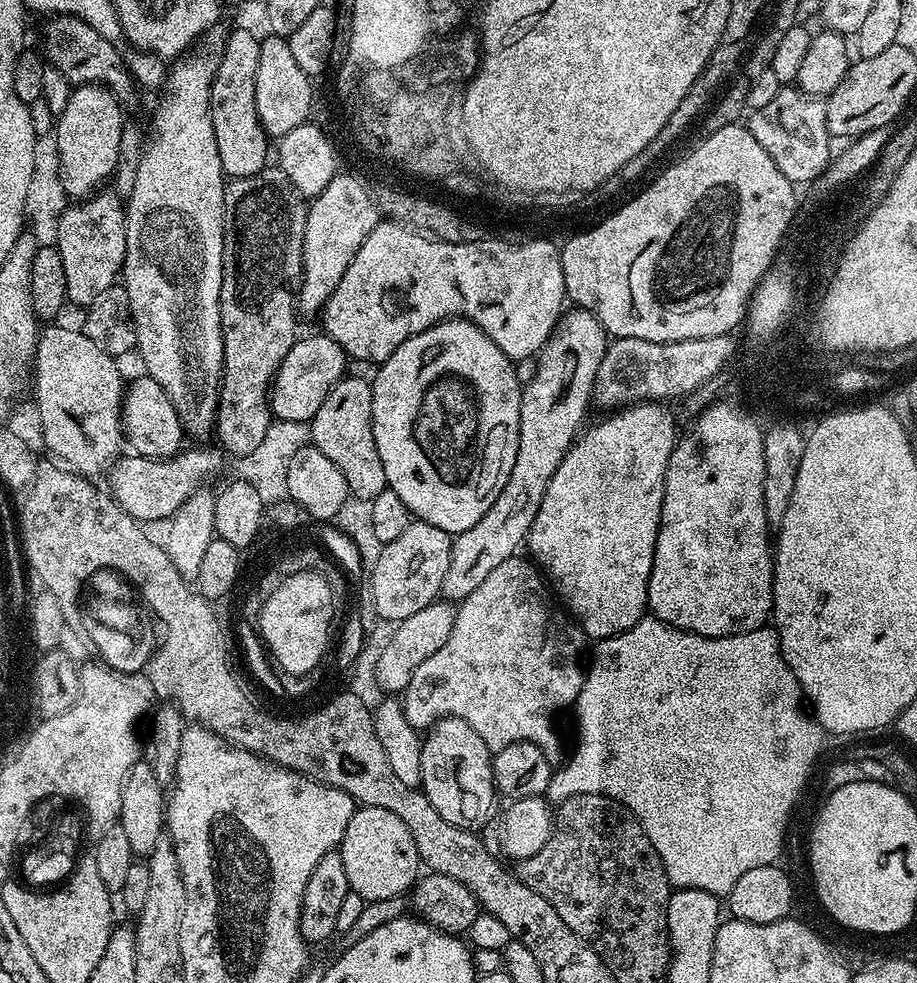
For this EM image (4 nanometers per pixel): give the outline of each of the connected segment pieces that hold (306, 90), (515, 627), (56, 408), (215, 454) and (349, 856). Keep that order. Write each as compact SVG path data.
M268 34L261 39L258 50L258 78L254 78L254 106L258 110L258 118L266 135L270 138L279 138L290 134L290 130L309 123L311 116L308 115L312 112L312 84L310 77L302 74L302 69L294 59L285 37Z
M517 554L499 564L474 594L459 601L450 638L446 638L442 650L430 654L430 658L414 670L414 678L410 678L404 687L404 717L417 730L427 730L437 720L453 716L474 726L478 738L482 738L490 749L505 748L525 740L534 742L534 746L541 748L549 758L556 758L560 752L556 715L563 708L571 709L575 705L584 685L585 669L582 660L580 664L580 655L584 652L586 637L579 623L573 622L569 613L554 599L537 565L522 557Z
M56 326L45 327L36 339L34 357L36 408L40 411L44 444L61 465L85 478L96 478L121 455L120 444L122 448L125 443L120 407L126 380L120 377L114 357L94 346L79 327L52 327Z
M219 447L187 448L177 452L169 460L151 460L135 454L121 455L107 473L107 487L116 505L141 522L171 520L178 506L182 506L182 502L186 502L190 494L201 491L207 485L204 484L207 480L214 479L223 470L224 460L226 461L225 453Z
M357 807L346 826L346 834L342 838L338 851L342 858L342 866L346 866L349 889L357 892L366 902L405 895L415 885L422 872L418 846L414 846L414 838L410 830L406 830L402 818L398 818L398 814L390 814L390 810Z

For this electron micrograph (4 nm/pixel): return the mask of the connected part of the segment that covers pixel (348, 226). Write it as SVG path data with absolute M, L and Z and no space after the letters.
M352 174L349 175L336 175L330 182L330 186L326 186L326 190L322 190L322 194L315 196L307 205L308 217L302 238L302 270L304 274L300 277L298 285L298 308L303 315L304 312L308 316L314 315L315 312L316 315L323 313L330 294L334 294L338 282L342 282L342 274L346 274L346 266L350 266L350 262L354 262L354 254L358 254L358 246L362 246L362 242L366 242L370 230L374 230L374 226L378 222L373 193L368 188L364 189L365 181L363 179Z

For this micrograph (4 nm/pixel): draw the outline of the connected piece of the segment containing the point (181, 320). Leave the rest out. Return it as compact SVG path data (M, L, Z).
M217 26L208 29L202 39L187 54L173 59L166 72L164 87L159 93L160 101L156 104L156 113L152 116L152 141L144 145L142 166L138 166L138 175L134 177L134 190L126 198L126 258L122 269L122 283L130 298L132 321L136 327L136 348L144 359L143 371L166 390L174 410L178 410L178 418L182 422L185 433L189 437L204 436L216 427L216 403L220 400L220 374L224 371L224 343L222 342L222 326L220 325L220 294L222 290L222 266L224 265L224 190L226 177L222 170L222 158L218 158L218 142L214 138L214 122L210 94L212 80L216 77L218 62L224 49L225 29Z

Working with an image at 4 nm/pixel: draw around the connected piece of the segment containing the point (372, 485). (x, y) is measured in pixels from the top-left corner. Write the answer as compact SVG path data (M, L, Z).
M345 375L343 380L339 380L326 394L326 402L318 406L318 414L310 421L310 444L311 447L322 450L334 466L338 466L338 471L342 478L346 478L348 495L353 501L364 500L371 502L382 494L388 487L388 468L382 466L382 458L378 454L378 446L374 442L374 426L372 425L372 386L367 379L363 380L360 376Z

